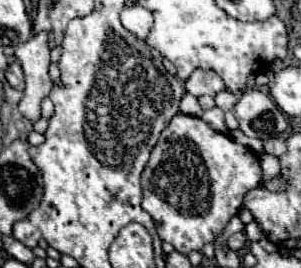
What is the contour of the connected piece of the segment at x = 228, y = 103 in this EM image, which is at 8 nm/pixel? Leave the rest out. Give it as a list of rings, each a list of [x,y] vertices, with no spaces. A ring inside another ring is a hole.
[[[219,91],[217,95],[215,95],[215,103],[217,103],[217,107],[221,107],[223,111],[231,111],[233,107],[235,107],[235,103],[237,103],[237,99],[239,99],[239,95],[237,93],[231,93],[231,91]]]

